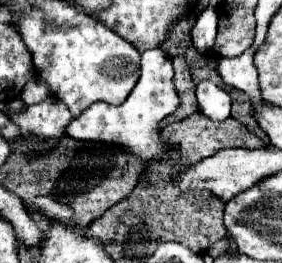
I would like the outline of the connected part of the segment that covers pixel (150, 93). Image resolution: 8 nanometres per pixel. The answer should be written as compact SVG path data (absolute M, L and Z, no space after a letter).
M145 50L141 56L141 78L127 100L119 106L111 106L105 102L95 102L89 106L79 118L73 118L67 126L67 134L75 140L97 140L125 146L131 154L149 162L151 158L159 158L165 152L165 142L159 134L159 122L173 114L179 106L179 96L173 86L173 66L171 56L161 50Z

